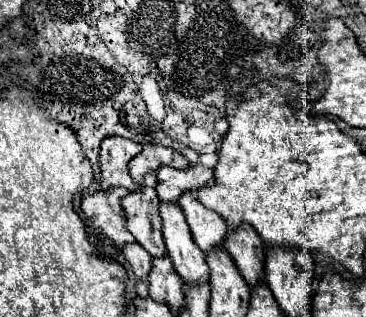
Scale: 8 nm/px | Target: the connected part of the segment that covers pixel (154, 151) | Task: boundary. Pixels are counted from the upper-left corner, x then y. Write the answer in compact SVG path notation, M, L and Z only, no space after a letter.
M147 144L143 146L143 150L129 162L129 174L131 178L135 178L135 182L141 186L141 178L149 172L149 170L157 170L157 166L167 164L173 168L187 168L189 162L183 154L179 154L173 148L161 146L161 144Z

